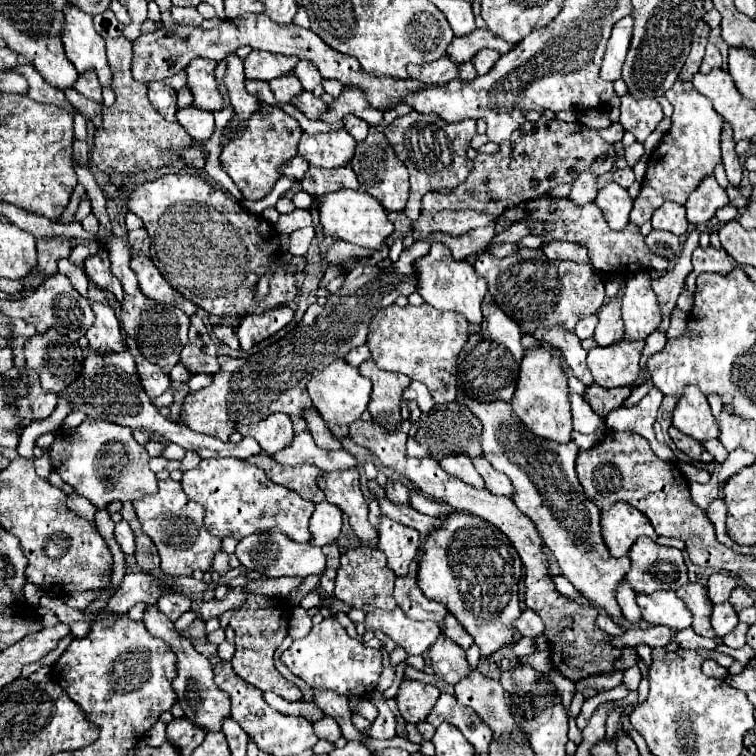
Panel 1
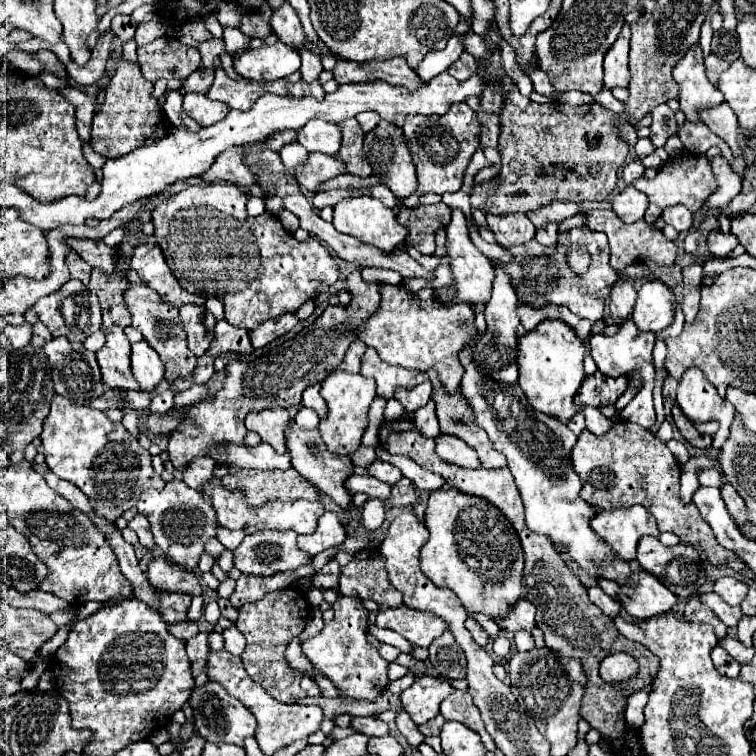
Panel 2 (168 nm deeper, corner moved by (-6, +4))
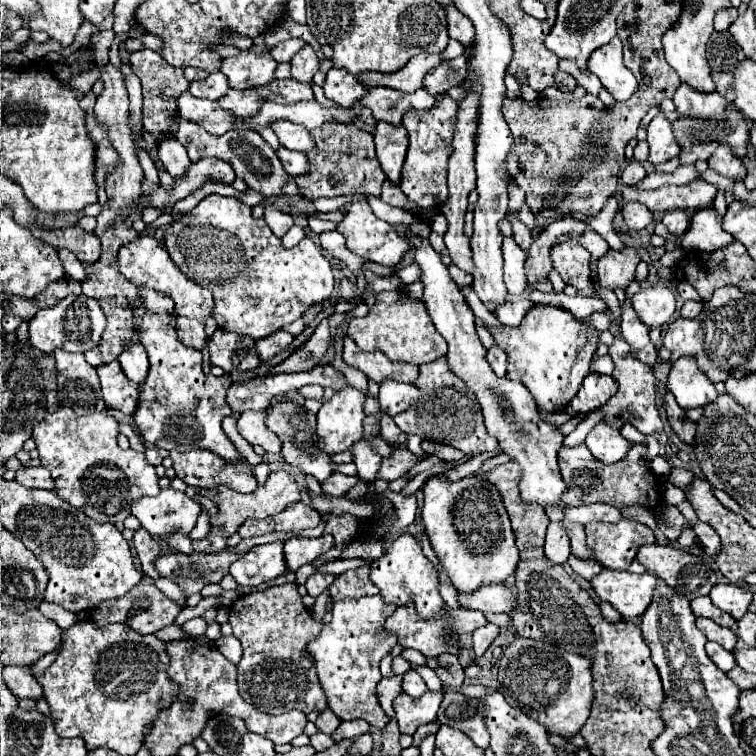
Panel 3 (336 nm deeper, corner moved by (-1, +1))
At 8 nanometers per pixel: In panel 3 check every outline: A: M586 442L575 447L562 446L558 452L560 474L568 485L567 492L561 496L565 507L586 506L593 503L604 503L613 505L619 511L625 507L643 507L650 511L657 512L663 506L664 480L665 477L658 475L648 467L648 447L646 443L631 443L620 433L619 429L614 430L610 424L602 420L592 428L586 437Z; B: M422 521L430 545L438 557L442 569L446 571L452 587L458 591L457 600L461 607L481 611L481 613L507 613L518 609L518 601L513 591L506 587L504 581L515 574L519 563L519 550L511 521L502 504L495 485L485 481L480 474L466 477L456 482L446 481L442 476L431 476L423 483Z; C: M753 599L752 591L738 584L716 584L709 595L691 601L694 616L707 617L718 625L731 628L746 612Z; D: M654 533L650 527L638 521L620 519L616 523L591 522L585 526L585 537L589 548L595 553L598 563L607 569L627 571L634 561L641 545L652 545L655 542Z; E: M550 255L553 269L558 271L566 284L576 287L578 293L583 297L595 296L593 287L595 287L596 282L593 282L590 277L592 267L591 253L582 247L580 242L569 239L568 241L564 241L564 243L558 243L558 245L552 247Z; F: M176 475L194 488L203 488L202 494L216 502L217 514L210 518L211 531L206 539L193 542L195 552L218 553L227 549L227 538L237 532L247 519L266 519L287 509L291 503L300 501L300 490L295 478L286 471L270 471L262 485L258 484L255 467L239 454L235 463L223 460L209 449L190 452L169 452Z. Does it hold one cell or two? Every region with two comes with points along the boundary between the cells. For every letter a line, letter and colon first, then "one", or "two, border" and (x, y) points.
A: two, border (585, 443), (588, 450), (597, 459), (608, 464), (616, 462), (623, 457), (631, 443)
B: two, border (502, 584), (488, 584), (472, 592), (458, 594)
C: two, border (709, 595), (710, 600), (718, 608), (737, 619)
D: one
E: one
F: two, border (259, 486), (249, 492), (236, 491), (224, 484), (218, 487), (203, 488)

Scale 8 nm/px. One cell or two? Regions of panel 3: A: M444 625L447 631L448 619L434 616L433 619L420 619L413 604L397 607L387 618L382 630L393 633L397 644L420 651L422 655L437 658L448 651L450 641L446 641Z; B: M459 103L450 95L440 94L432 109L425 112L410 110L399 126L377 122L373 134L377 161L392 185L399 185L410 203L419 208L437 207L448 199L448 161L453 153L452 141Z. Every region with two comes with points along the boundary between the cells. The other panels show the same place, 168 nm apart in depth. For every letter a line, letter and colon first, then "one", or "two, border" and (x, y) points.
A: one
B: two, border (401, 123), (405, 129), (408, 143), (399, 185)

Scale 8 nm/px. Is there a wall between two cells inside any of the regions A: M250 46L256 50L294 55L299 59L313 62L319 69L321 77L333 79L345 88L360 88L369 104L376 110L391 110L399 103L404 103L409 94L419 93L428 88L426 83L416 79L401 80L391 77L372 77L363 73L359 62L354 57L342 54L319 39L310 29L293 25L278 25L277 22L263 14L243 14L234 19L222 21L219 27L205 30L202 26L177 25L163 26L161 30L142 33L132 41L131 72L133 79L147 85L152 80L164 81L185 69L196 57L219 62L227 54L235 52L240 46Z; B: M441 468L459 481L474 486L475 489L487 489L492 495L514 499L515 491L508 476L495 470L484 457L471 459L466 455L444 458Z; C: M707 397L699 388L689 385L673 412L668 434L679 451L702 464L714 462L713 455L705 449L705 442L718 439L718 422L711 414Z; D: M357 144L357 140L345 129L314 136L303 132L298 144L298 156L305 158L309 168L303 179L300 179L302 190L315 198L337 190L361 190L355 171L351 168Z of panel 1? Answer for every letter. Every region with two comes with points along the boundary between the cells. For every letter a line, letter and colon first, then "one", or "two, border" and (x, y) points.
A: one
B: two, border (472, 459), (474, 468), (482, 478), (486, 488)
C: two, border (672, 426), (686, 435), (694, 437), (703, 445)
D: two, border (309, 165), (327, 168), (350, 165)

